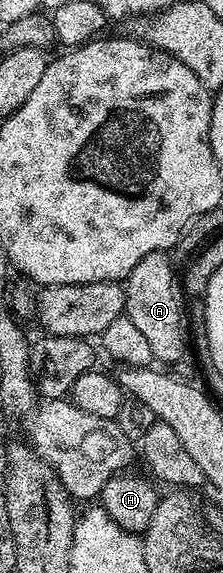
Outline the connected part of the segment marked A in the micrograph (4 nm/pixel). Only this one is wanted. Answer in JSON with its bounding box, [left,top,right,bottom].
[122,251,190,366]

